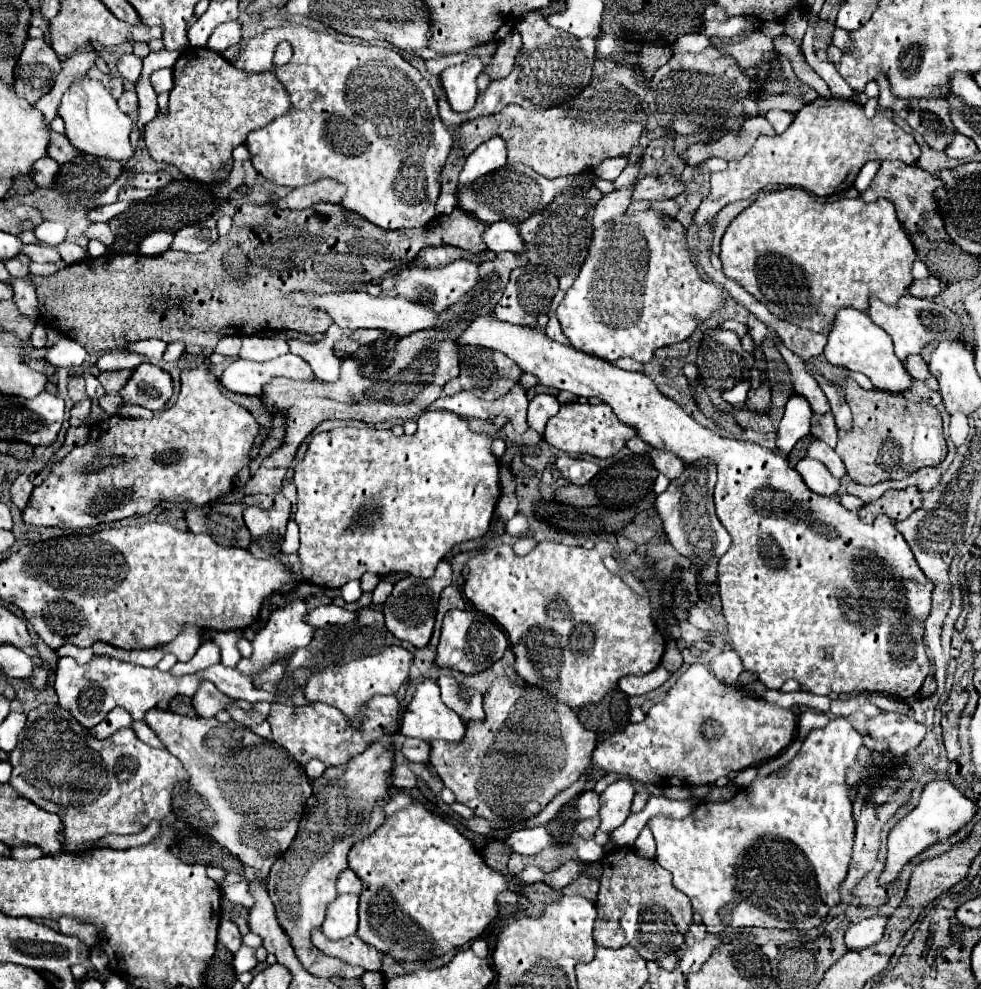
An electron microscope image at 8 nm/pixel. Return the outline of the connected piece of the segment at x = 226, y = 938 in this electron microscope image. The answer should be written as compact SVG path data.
M221 920L219 928L217 928L217 938L221 944L225 944L231 952L237 952L239 946L241 946L241 932L237 928L235 922L227 922L227 920Z

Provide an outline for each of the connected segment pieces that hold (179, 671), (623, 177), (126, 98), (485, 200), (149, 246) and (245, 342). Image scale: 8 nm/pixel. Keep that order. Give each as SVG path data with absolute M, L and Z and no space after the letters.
M207 640L205 644L201 644L201 646L199 646L197 654L195 654L189 662L177 662L177 664L169 670L169 674L173 674L173 676L195 674L195 672L199 672L199 670L209 668L211 664L217 664L219 660L221 660L219 648L217 648L211 640Z
M627 164L627 168L619 174L619 178L615 180L615 190L621 188L621 186L629 186L637 180L637 174L639 174L639 168L641 164Z
M123 92L123 96L117 100L119 102L119 108L125 112L125 114L131 114L139 108L137 104L137 94L135 92Z
M505 164L501 170L495 170L489 176L485 176L485 178L481 176L481 180L475 180L473 184L459 188L457 200L459 200L459 206L467 214L475 216L477 220L481 220L485 224L493 224L499 220L505 220L509 224L521 224L523 220L527 220L535 212L543 210L549 202L553 202L557 192L569 188L571 184L581 186L583 180L581 178L571 180L571 176L551 180L551 178L545 178L545 176L537 174L533 168L527 168L523 164L513 164L513 166Z
M159 230L159 232L153 232L149 234L147 238L143 238L141 246L139 246L139 254L147 254L147 256L159 256L163 252L169 250L173 242L173 232L165 232L165 230Z
M259 334L244 336L242 338L241 352L239 358L253 360L253 362L265 362L275 356L287 354L289 346L279 336L263 337Z

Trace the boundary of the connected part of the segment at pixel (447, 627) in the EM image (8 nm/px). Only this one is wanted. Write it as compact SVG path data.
M449 610L443 620L441 640L437 646L437 656L433 660L435 668L453 668L463 674L477 674L487 670L497 662L507 650L507 638L503 630L485 614L477 610Z

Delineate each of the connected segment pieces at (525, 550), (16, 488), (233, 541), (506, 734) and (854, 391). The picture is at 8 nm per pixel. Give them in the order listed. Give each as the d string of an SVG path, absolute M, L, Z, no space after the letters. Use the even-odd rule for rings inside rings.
M519 538L515 544L513 544L513 552L517 554L517 556L521 556L521 554L529 554L533 548L535 548L535 540L533 538Z
M20 475L15 482L13 482L13 486L11 486L11 500L13 500L13 504L19 508L19 510L23 510L25 506L27 506L27 502L29 502L29 498L31 498L31 492L33 491L33 483L29 479L27 475Z
M211 502L187 508L185 520L193 534L209 534L221 546L249 548L251 536L241 516L243 508L241 502Z
M499 676L493 680L489 692L485 694L483 708L487 712L487 718L479 722L467 722L467 732L461 742L431 742L431 764L441 776L443 784L455 794L455 800L471 808L475 816L489 822L521 822L533 818L559 792L579 780L579 776L591 762L591 754L595 750L595 732L583 728L575 712L563 702L557 702L545 690L535 686L517 686L507 676Z
M849 378L837 386L845 392L847 404L853 412L853 430L839 430L839 442L835 448L845 462L851 480L873 486L883 480L901 480L919 468L939 466L945 460L947 444L937 408L927 402L909 402L903 394L863 390Z

